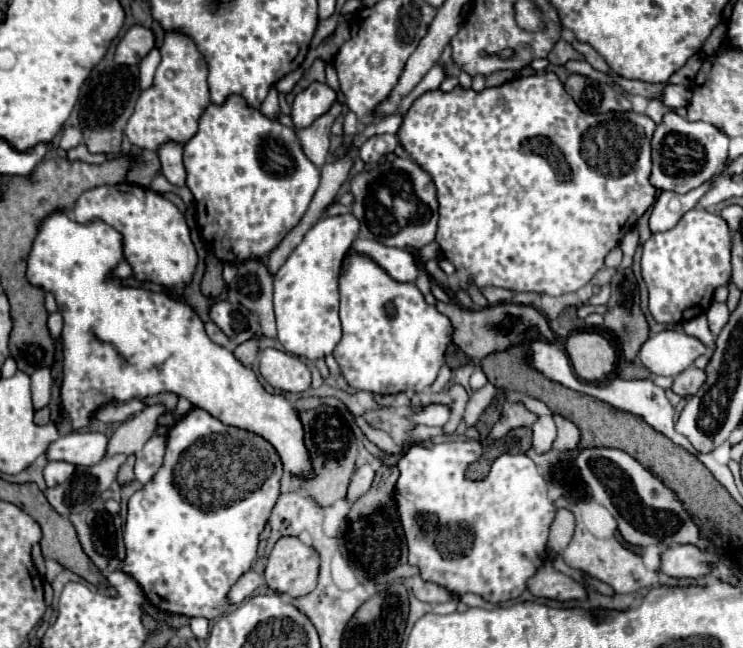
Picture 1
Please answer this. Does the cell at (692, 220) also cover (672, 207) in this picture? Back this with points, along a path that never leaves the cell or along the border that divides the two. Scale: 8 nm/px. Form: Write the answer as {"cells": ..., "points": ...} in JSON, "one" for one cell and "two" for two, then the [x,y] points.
{"cells":"two","points":[[653,234],[664,233],[669,231],[669,229],[673,229],[687,211],[699,207]]}

